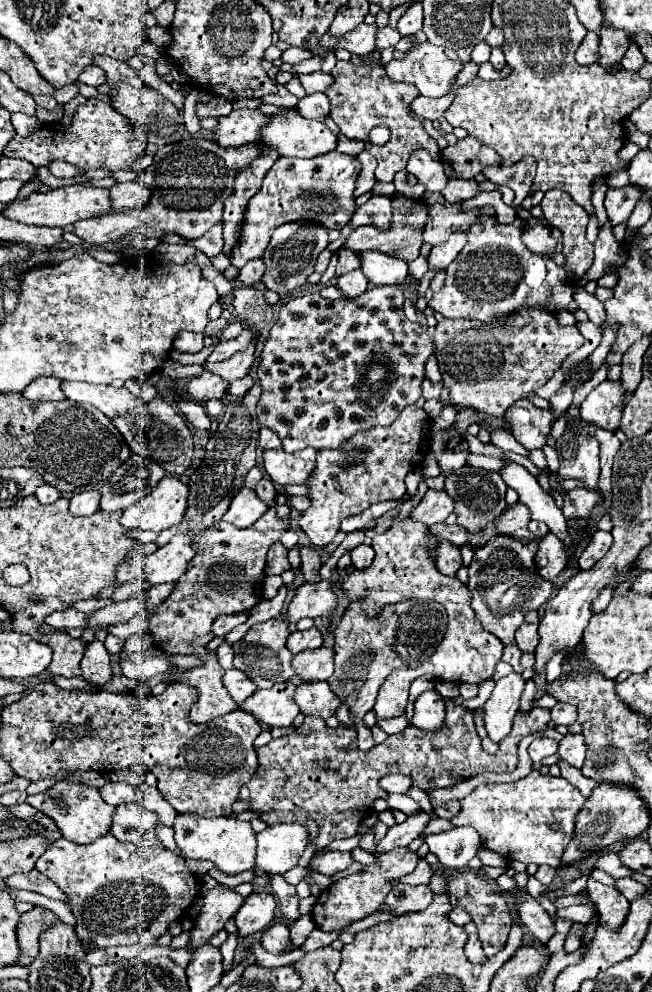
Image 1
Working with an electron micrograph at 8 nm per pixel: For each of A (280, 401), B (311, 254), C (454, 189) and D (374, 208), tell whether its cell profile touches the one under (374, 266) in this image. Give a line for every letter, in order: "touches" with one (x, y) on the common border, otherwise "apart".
A: touches (384, 285)
B: apart
C: apart
D: apart

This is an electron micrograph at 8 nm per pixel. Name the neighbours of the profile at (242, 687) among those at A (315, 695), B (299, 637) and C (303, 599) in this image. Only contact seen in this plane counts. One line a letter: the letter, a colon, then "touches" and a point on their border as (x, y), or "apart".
A: apart
B: apart
C: apart

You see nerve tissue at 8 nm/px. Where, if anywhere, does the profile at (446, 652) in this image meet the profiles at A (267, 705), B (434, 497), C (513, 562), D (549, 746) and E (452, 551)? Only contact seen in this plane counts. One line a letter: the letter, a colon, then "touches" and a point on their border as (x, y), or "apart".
A: apart
B: touches (419, 521)
C: touches (481, 624)
D: apart
E: touches (437, 567)

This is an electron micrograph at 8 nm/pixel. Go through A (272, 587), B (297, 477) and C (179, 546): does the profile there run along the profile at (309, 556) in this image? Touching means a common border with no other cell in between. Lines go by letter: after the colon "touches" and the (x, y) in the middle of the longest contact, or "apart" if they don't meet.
A: apart
B: apart
C: apart

